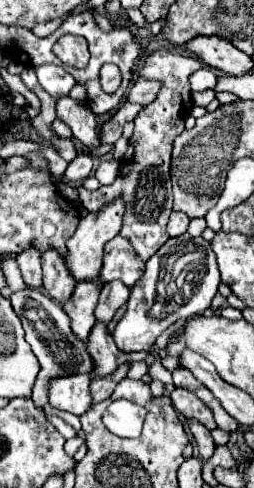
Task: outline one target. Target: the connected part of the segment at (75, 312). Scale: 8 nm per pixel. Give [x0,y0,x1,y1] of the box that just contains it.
[61,279,101,341]

